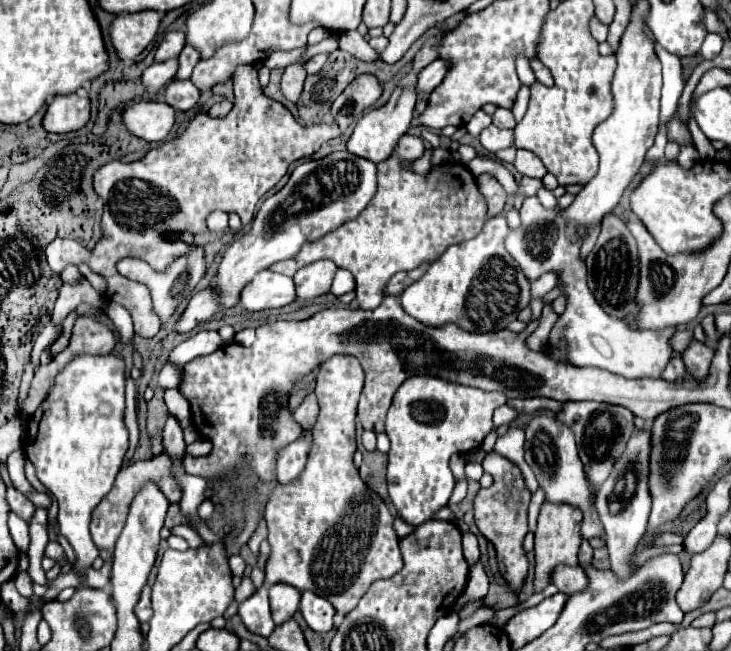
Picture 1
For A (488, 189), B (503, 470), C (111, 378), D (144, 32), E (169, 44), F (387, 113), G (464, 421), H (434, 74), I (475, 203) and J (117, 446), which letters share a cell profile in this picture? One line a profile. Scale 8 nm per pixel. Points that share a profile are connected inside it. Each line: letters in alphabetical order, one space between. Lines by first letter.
A
B
C J
D
E
F
G
H
I

